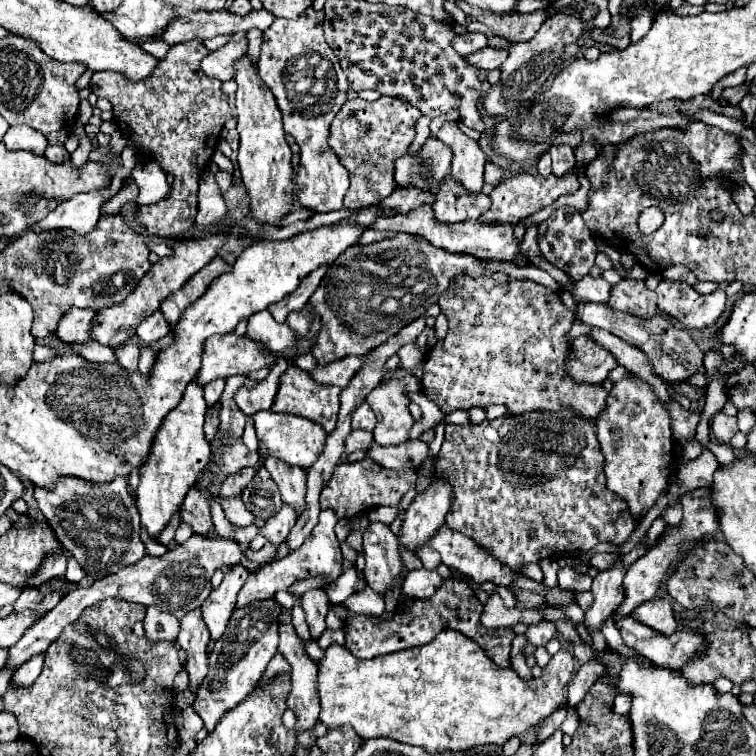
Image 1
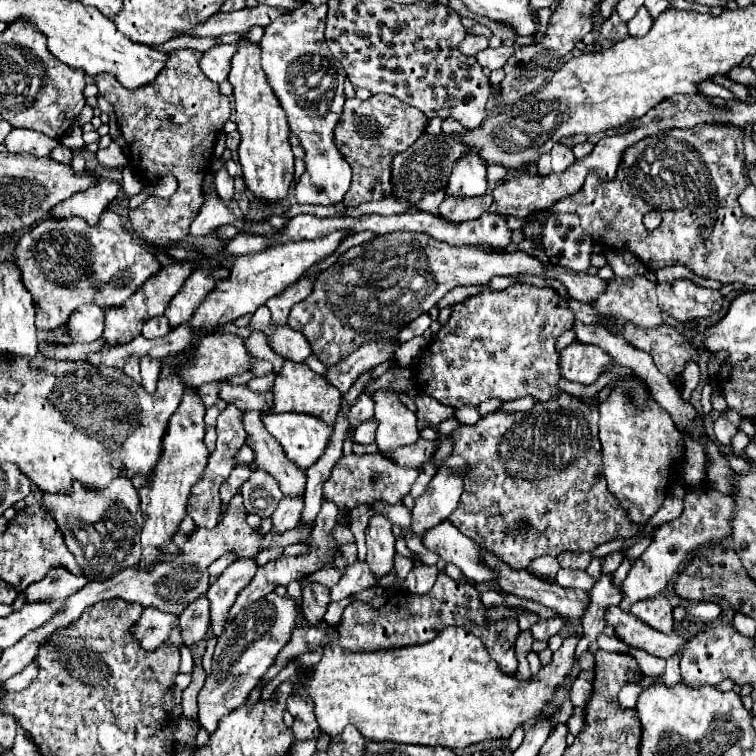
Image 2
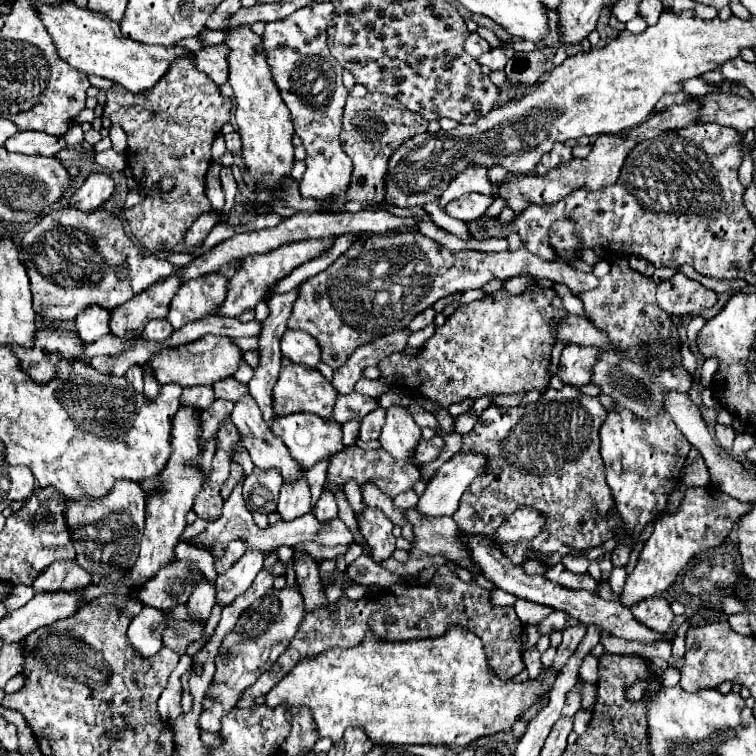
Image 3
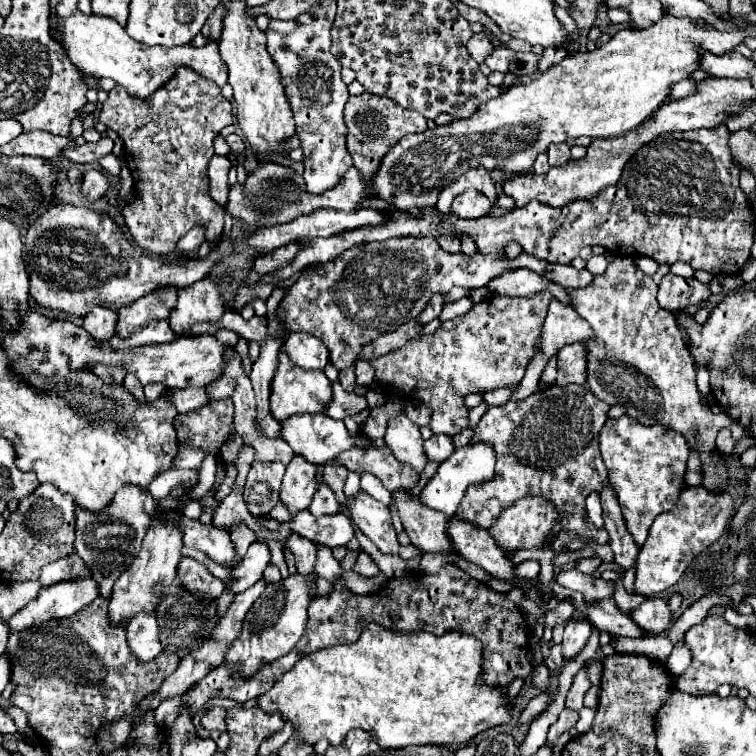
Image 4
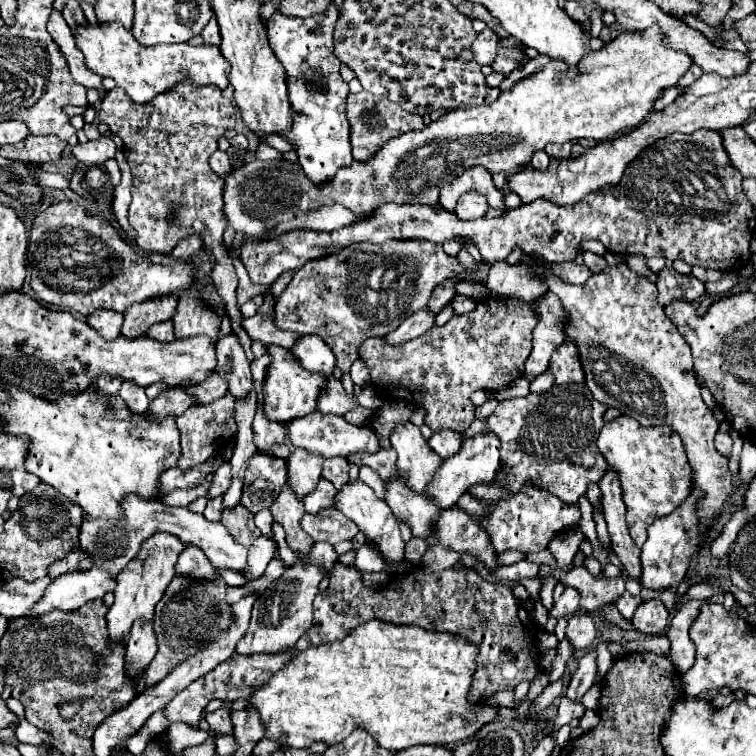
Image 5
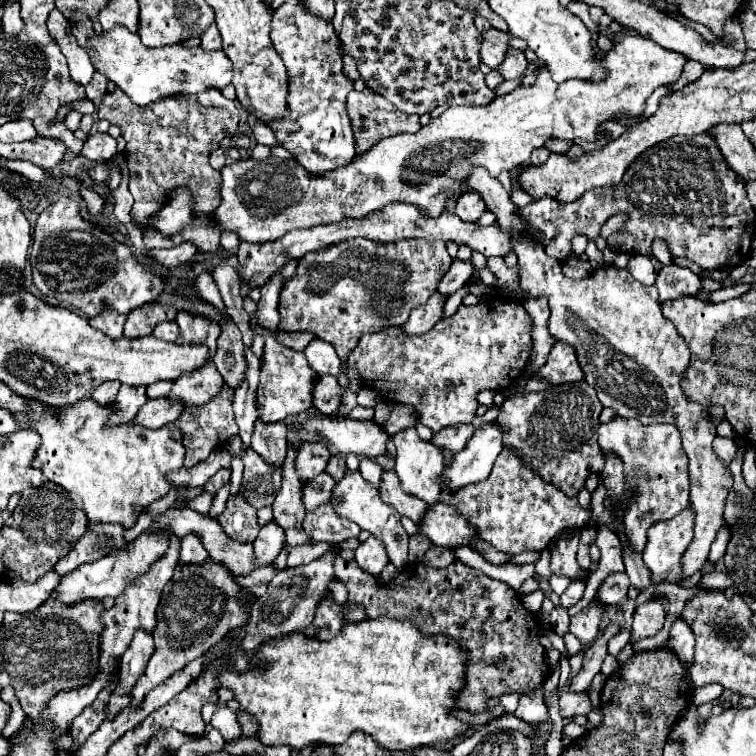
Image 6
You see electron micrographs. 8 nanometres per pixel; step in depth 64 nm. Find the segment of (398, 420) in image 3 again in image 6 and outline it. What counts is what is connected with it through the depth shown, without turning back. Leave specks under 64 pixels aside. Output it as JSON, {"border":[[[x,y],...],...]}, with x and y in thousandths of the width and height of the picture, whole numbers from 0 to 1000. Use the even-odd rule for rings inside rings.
{"border":[[[537,566],[534,571],[526,571],[524,577],[519,577],[519,585],[524,587],[524,619],[521,622],[529,632],[534,651],[553,656],[556,661],[561,661],[566,667],[577,667],[579,656],[582,656],[579,632],[582,632],[582,624],[587,622],[585,595],[569,585],[556,582],[556,577],[550,574],[550,566]]]}

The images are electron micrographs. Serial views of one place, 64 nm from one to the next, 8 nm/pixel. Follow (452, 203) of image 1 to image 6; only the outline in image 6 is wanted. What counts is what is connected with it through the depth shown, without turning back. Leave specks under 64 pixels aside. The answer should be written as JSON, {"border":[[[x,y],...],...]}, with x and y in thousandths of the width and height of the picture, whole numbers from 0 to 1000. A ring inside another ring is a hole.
{"border":[[[614,254],[606,262],[606,270],[603,270],[603,278],[601,280],[614,294],[630,294],[643,280],[643,270],[640,270],[640,265],[630,254]]]}

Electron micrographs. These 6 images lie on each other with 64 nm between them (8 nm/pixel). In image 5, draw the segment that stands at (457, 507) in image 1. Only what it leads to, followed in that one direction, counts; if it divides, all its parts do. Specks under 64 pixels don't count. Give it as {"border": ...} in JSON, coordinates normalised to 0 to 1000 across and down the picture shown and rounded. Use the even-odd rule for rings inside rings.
{"border":[[[770,505],[770,508],[730,511],[728,516],[714,519],[714,521],[704,521],[704,519],[701,519],[701,521],[693,524],[693,526],[677,526],[677,529],[661,532],[659,540],[646,550],[646,556],[643,556],[638,571],[640,571],[640,574],[656,574],[659,582],[661,582],[661,624],[667,627],[664,640],[630,640],[630,646],[619,646],[619,653],[627,656],[635,667],[640,667],[640,675],[646,677],[646,675],[651,672],[651,667],[656,667],[656,664],[661,664],[661,661],[669,661],[669,659],[677,659],[683,651],[688,651],[688,646],[690,646],[696,638],[704,638],[704,643],[709,643],[709,646],[714,646],[714,648],[722,648],[722,651],[730,651],[735,659],[746,661],[746,667],[765,667],[765,659],[775,653],[775,643],[778,643],[780,638],[791,638],[794,630],[799,630],[799,619],[804,619],[799,603],[794,603],[794,595],[788,593],[788,577],[791,577],[794,566],[799,563],[799,553],[796,553],[796,550],[799,550],[802,542],[804,542],[804,537],[788,532],[788,529],[783,526],[783,519],[778,519],[778,511],[775,511],[772,505]]]}

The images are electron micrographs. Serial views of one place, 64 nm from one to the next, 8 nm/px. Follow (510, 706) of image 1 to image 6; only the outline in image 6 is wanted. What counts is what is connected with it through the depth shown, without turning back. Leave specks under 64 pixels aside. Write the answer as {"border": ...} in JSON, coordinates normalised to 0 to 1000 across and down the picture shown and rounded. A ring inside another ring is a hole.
{"border":[[[780,796],[767,812],[754,817],[754,836],[770,849],[770,854],[780,854],[794,836],[794,817],[799,802],[794,796]],[[513,815],[460,823],[439,849],[423,849],[392,836],[360,847],[331,865],[344,868],[354,881],[323,892],[296,886],[288,897],[299,910],[310,913],[317,939],[333,944],[344,955],[341,976],[347,984],[378,984],[392,992],[421,984],[444,987],[455,984],[468,966],[481,966],[511,992],[545,992],[598,979],[622,966],[619,958],[598,947],[603,937],[601,923],[614,910],[616,860],[587,839],[556,839],[545,823],[529,823]]]}

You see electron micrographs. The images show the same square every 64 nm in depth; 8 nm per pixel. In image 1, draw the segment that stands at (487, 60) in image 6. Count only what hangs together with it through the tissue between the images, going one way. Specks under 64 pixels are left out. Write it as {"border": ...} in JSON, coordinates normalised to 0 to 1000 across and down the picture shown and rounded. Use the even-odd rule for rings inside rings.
{"border":[[[614,42],[614,45],[606,45],[603,53],[598,53],[598,63],[603,63],[603,69],[611,74],[632,69],[643,58],[646,58],[646,53],[635,42]]]}

